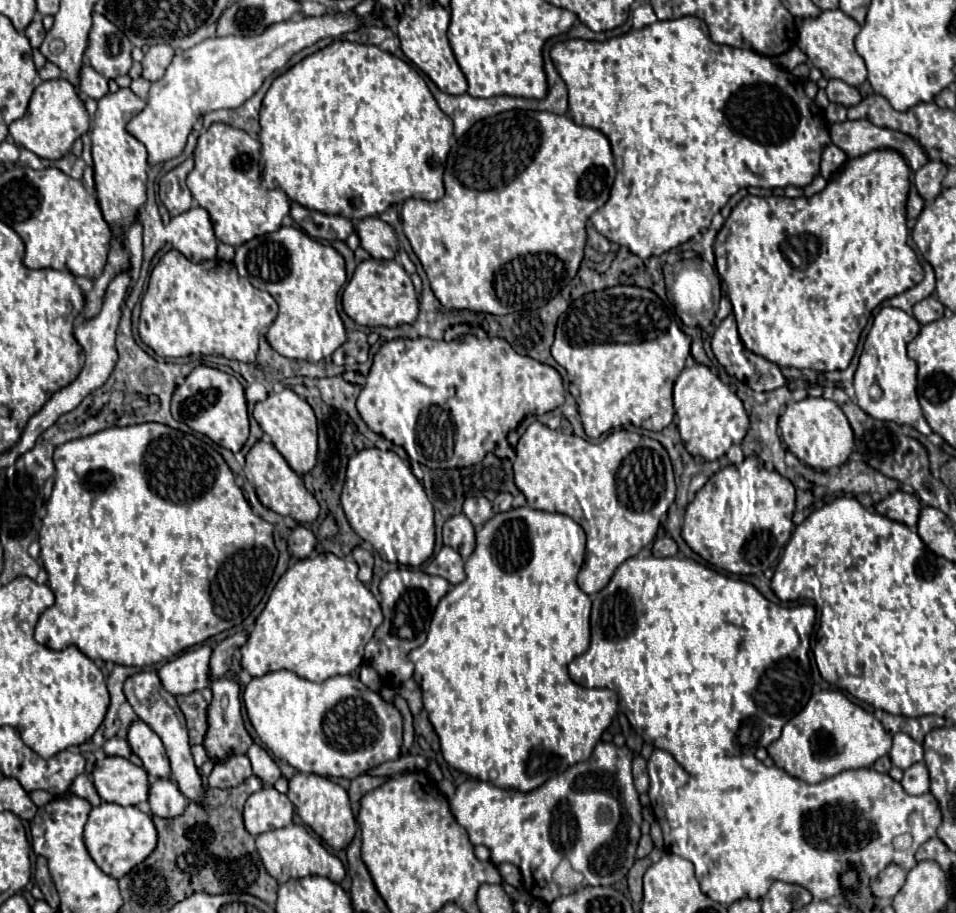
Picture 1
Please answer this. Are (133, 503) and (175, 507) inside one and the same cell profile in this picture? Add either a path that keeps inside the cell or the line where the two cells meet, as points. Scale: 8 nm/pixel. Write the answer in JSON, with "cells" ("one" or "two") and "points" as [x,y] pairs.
{"cells":"one","points":[[149,497]]}

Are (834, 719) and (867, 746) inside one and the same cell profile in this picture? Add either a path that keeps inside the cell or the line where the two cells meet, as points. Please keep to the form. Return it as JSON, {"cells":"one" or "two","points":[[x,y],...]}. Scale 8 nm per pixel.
{"cells":"one","points":[[856,727]]}

